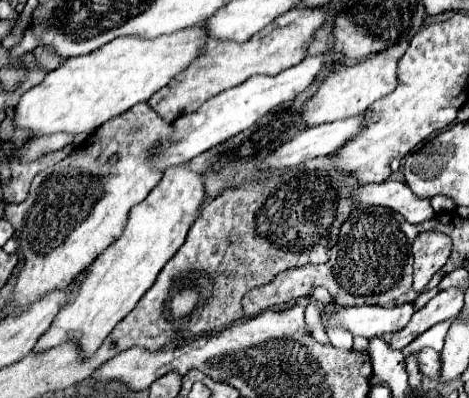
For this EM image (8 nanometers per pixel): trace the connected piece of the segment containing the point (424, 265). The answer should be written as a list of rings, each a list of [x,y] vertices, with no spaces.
[[[439,231],[419,233],[413,241],[415,257],[415,283],[413,289],[421,293],[431,277],[447,263],[451,255],[451,239]]]

